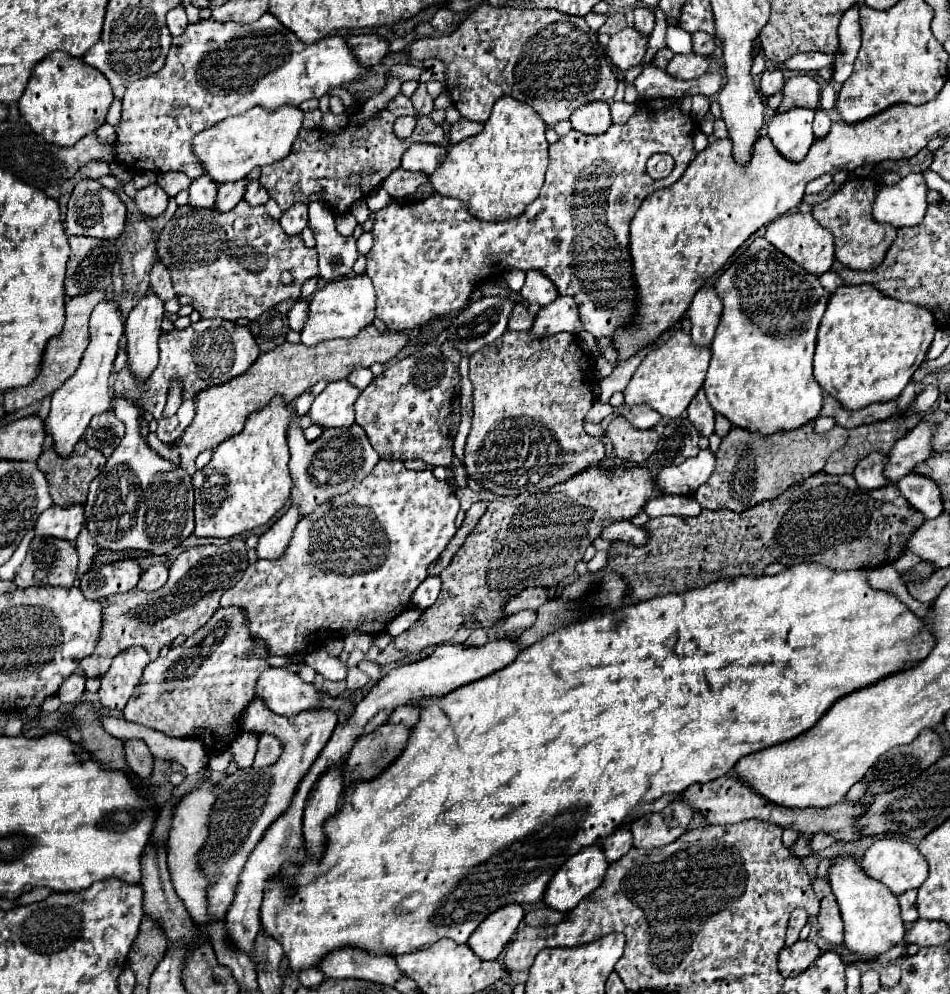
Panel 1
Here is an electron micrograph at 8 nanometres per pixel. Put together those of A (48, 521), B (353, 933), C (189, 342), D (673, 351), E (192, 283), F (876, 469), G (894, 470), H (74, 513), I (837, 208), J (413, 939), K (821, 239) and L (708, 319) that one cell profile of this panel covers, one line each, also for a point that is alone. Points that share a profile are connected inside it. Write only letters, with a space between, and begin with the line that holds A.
A H
B J
C
D
E
F
G
I
K
L

